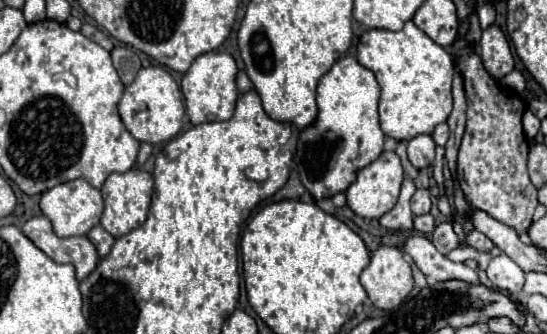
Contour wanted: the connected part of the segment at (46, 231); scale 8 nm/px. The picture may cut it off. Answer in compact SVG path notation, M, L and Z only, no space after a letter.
M38 215L38 217L32 217L30 221L26 221L22 231L52 261L72 263L76 267L78 281L86 279L100 261L96 247L90 243L88 237L82 235L82 237L62 239L52 231L52 223L44 215Z

